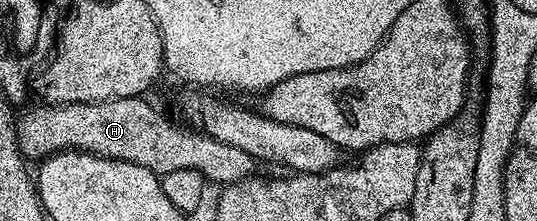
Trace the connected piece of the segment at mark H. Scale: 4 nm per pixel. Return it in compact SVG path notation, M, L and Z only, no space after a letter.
M143 96L139 97L115 97L109 101L91 101L90 103L70 103L69 105L50 105L47 103L41 104L41 109L32 109L29 113L19 114L16 122L16 137L20 140L20 152L24 154L25 158L43 159L52 156L54 153L63 153L65 149L77 149L80 153L93 153L99 157L109 157L115 161L125 161L126 163L134 163L138 167L146 167L151 173L163 175L170 171L198 171L203 175L205 182L212 183L217 181L217 186L223 187L225 185L233 185L236 181L245 181L247 177L253 176L257 172L258 161L255 157L251 157L246 151L240 150L238 147L230 147L230 143L218 143L218 139L207 137L206 134L199 131L193 131L191 128L183 127L179 129L178 126L172 125L172 121L164 113L159 113L150 102L144 101Z

